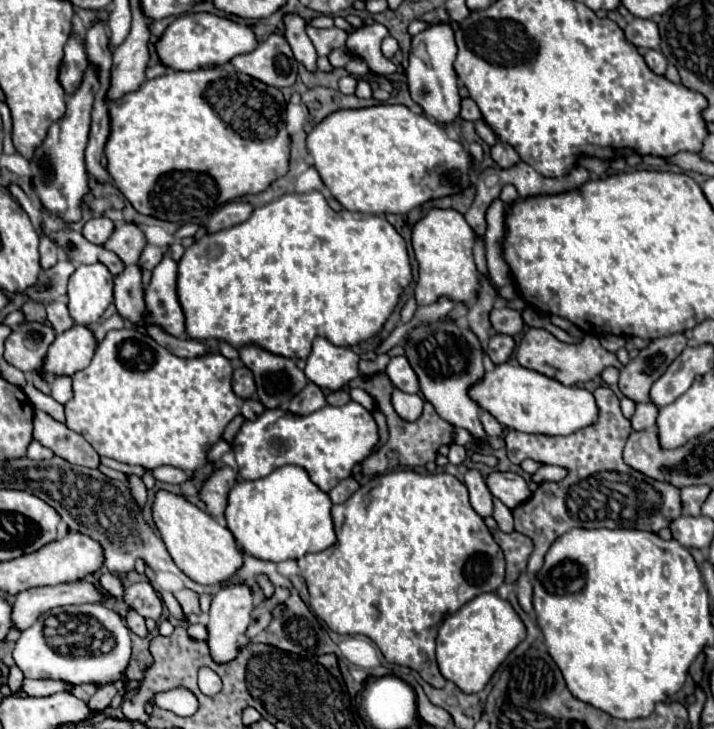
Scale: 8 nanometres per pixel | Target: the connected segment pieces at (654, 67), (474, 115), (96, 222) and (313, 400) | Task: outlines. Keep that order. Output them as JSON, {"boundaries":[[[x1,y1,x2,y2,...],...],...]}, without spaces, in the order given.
{"boundaries":[[[650,49,644,55,644,59,646,59,646,65,650,67,650,71,654,71,656,75,664,75,666,73,666,57,660,51,652,51]],[[464,99,464,101,462,101,460,117,466,119,466,121,480,121,480,119,482,119,482,113,480,113,478,105,476,105,472,99]],[[96,217,86,221,86,225,82,227,82,235,94,243,94,245,102,245,114,231,114,223,108,217]],[[310,383,302,393,298,393,298,397,294,397,294,401,290,401,288,411,292,415,310,415,318,409,322,409,326,405,324,393,320,391,318,385]]]}

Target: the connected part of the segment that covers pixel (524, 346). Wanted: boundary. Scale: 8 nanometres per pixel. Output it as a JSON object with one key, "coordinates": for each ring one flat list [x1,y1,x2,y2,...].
{"coordinates":[[530,327,524,333,524,337,516,349,516,359,522,367,538,371,562,385,574,385,578,381,594,379,596,375,600,375,600,371,604,367,610,367,610,365,616,369,622,369,622,363,618,361,618,357,614,353,606,351,594,335,586,335,578,345,568,345,568,343,558,341,546,329,536,329,536,327]]}

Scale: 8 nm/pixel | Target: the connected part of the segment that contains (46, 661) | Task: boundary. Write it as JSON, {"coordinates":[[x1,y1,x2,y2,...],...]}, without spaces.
{"coordinates":[[98,603,64,605,42,613,36,623,22,631,14,647,14,663,28,679,56,679,70,685,112,685,126,677,132,653,130,629,112,609]]}

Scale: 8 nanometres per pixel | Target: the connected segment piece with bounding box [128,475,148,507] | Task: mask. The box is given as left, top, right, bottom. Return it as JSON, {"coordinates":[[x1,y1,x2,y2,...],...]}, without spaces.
{"coordinates":[[130,477,130,485,128,485,130,489,132,489,132,493,134,493,134,497,136,497,136,501,140,503,140,507,144,507,146,505,146,495,148,495,148,491,146,491,146,487,144,487,144,483,142,483,142,479,138,479,138,477]]}

